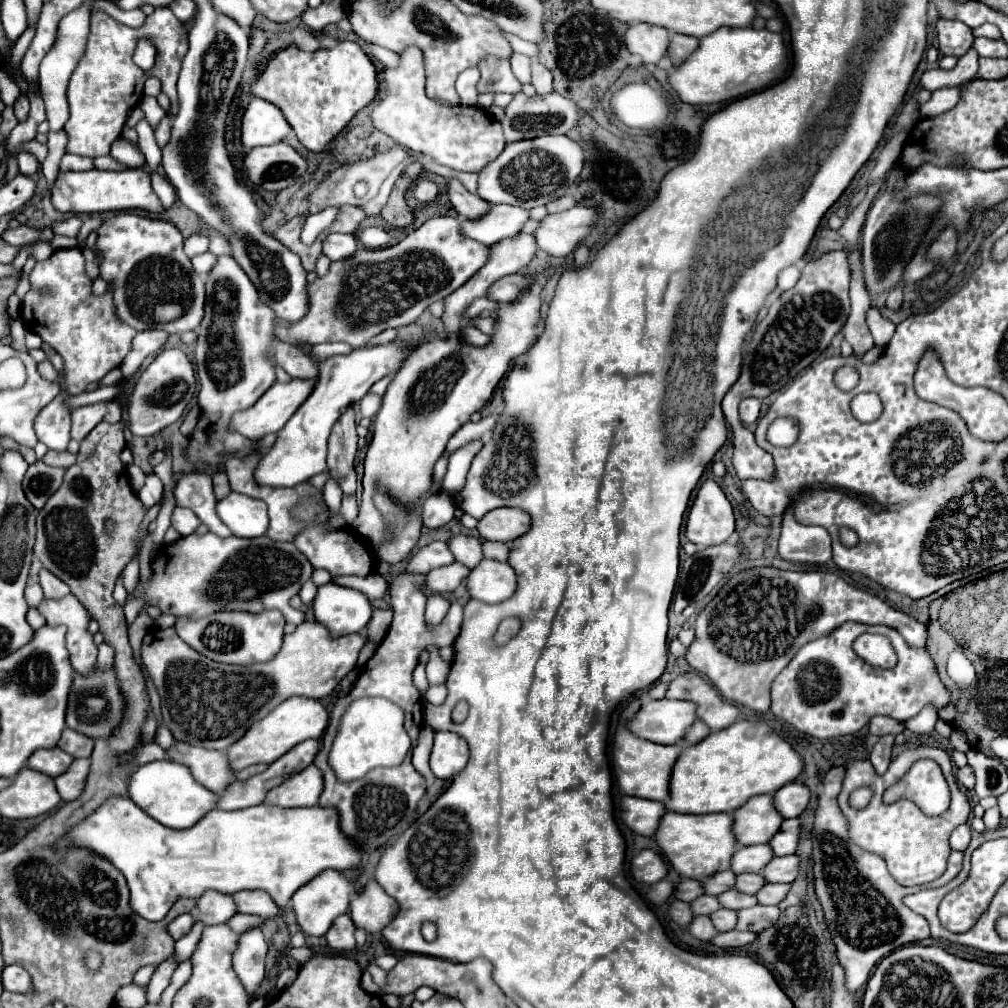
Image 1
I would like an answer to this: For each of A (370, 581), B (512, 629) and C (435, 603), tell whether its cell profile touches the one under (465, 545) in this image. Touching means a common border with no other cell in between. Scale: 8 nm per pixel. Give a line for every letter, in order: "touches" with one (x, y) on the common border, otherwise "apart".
A: apart
B: apart
C: apart

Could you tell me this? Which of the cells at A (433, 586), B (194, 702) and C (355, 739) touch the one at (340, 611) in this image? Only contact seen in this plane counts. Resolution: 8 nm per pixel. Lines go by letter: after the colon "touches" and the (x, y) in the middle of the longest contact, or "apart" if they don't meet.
A: apart
B: touches (335, 636)
C: apart

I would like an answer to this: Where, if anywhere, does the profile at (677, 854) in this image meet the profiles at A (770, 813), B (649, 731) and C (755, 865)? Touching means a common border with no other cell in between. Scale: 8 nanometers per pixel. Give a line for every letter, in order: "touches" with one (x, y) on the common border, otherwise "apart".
A: touches (732, 830)
B: apart
C: touches (731, 856)

